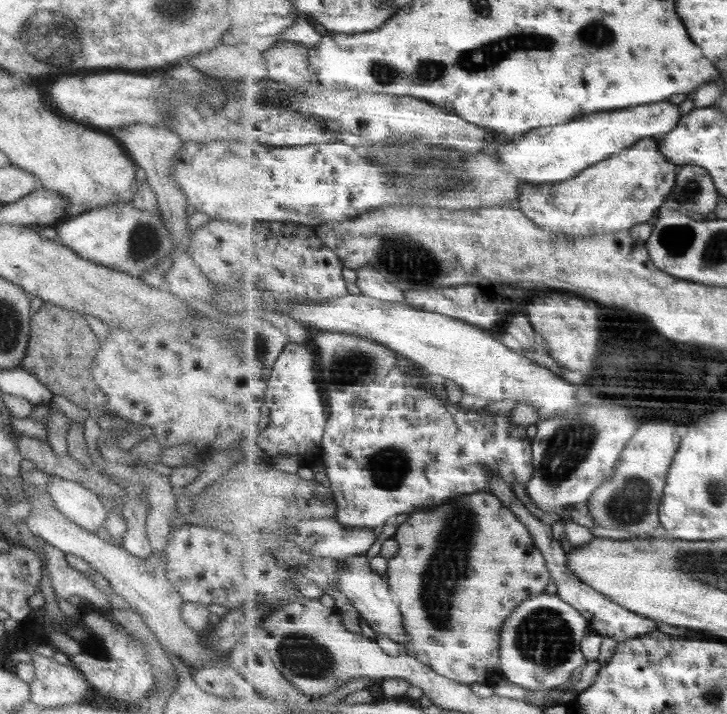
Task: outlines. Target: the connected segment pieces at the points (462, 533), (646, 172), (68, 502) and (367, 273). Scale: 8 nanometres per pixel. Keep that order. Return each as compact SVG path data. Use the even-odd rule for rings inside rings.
M480 491L474 494L465 494L454 497L437 507L431 509L418 510L411 514L411 517L400 525L394 536L401 545L401 552L389 562L390 570L386 577L389 585L401 603L402 612L405 614L405 625L411 636L409 647L413 652L412 656L430 665L438 674L446 675L446 678L454 679L456 682L471 684L489 684L496 686L503 680L509 680L502 668L502 628L524 602L538 595L546 593L546 588L553 579L553 574L549 569L549 562L537 546L537 540L525 522L522 522L518 515L505 505L505 502L493 493L493 491Z
M645 138L569 181L520 186L517 206L538 226L555 234L594 236L628 231L658 216L678 184L680 170L662 154L658 138Z
M50 476L50 482L43 490L48 492L56 508L66 518L84 530L94 534L104 526L109 512L96 492L80 483L54 476Z
M363 268L358 270L358 286L365 295L372 296L386 302L406 301L407 294L395 284L392 284L385 276L378 274L375 268Z

